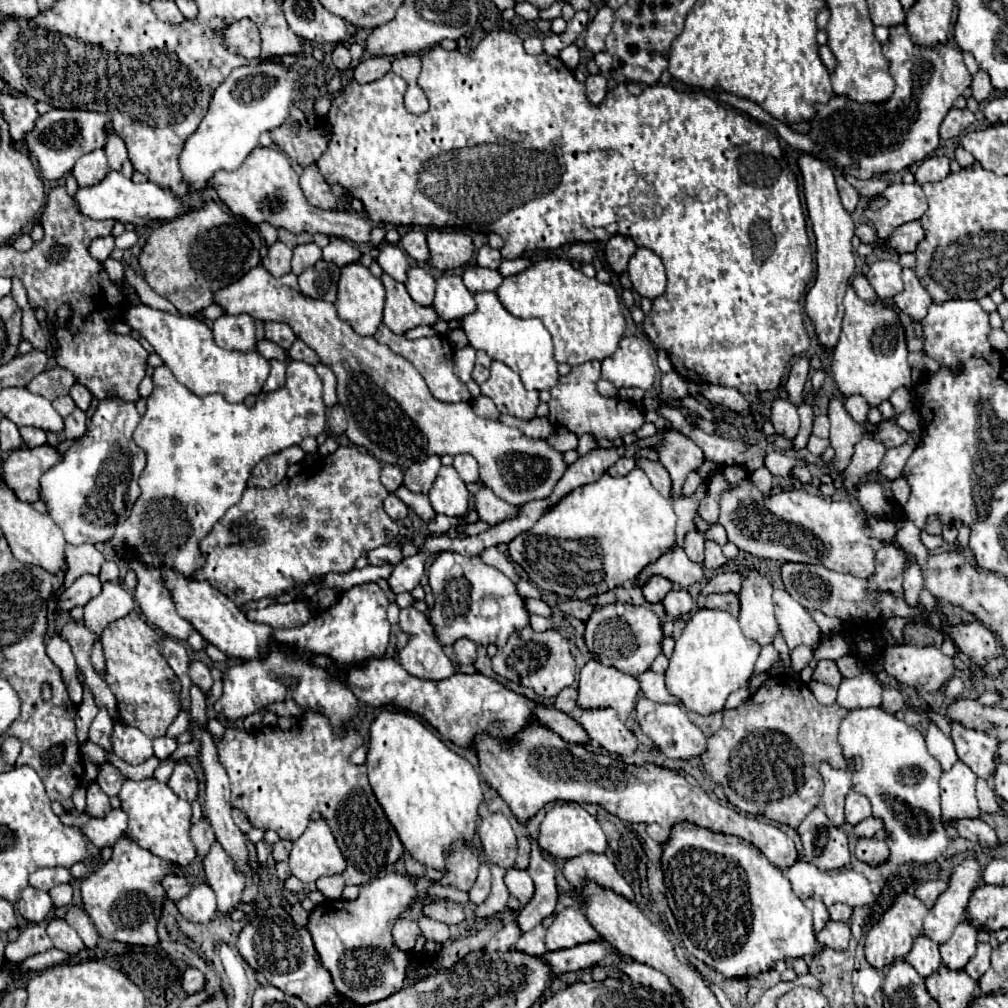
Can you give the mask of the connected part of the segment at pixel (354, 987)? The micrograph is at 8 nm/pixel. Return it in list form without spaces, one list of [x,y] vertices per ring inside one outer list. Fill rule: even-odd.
[[[388,873],[362,885],[356,901],[324,901],[310,913],[308,931],[314,947],[342,995],[354,1003],[368,1005],[402,989],[408,955],[394,945],[390,929],[414,899],[426,897],[426,887],[430,885],[428,879]]]

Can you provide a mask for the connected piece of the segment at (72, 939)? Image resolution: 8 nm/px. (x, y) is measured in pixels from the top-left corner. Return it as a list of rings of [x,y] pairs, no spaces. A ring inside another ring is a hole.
[[[52,919],[48,923],[48,937],[52,939],[54,947],[66,953],[78,953],[84,949],[84,943],[76,929],[72,929],[64,919]]]

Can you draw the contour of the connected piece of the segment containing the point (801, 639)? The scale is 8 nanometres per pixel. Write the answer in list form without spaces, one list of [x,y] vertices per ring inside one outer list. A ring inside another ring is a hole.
[[[774,591],[774,605],[780,631],[788,647],[794,649],[798,645],[806,645],[816,651],[822,643],[822,633],[812,615],[800,603],[796,603],[788,591]]]

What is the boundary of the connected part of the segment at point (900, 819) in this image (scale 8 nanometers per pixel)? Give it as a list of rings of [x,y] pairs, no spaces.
[[[870,707],[848,713],[840,723],[838,743],[844,759],[858,757],[862,761],[858,773],[852,775],[852,789],[866,795],[872,803],[872,817],[884,821],[890,861],[894,865],[928,865],[942,857],[950,843],[940,811],[938,779],[942,767],[926,751],[924,735],[906,721],[896,719],[892,713]]]

